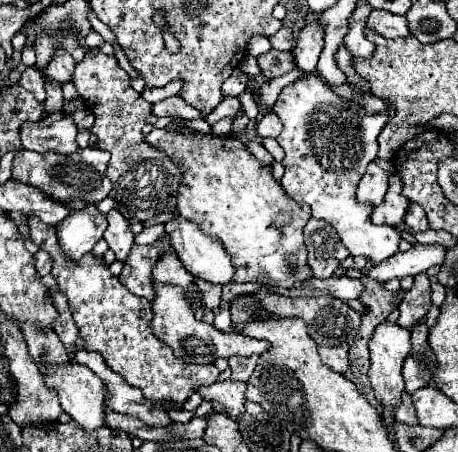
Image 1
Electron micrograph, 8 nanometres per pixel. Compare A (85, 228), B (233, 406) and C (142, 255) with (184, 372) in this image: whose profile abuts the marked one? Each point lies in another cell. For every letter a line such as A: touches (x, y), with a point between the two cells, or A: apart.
A: touches (62, 249)
B: touches (206, 385)
C: touches (131, 292)

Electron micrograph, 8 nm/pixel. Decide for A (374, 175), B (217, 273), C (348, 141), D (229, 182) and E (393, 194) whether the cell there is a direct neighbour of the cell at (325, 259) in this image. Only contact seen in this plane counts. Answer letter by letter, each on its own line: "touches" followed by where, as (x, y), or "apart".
A: apart
B: apart
C: touches (334, 230)
D: touches (306, 247)
E: apart

